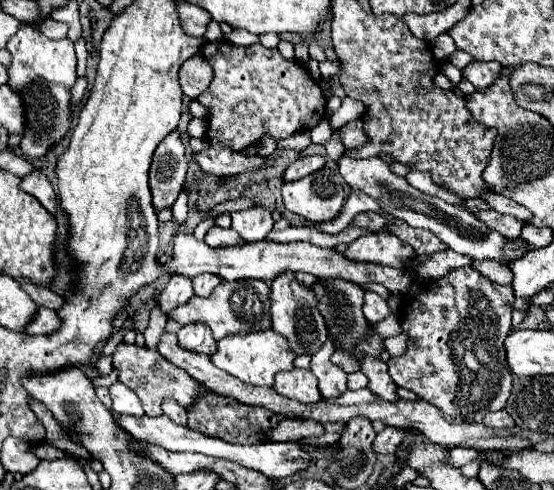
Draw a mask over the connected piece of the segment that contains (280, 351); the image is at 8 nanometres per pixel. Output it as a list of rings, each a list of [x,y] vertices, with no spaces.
[[[275,330],[251,332],[245,336],[227,336],[217,342],[217,352],[211,356],[211,362],[217,368],[225,370],[227,374],[231,374],[251,386],[273,386],[275,374],[283,372],[283,370],[291,370],[293,360],[295,360],[295,356],[289,350],[287,340],[281,334],[277,334]]]

